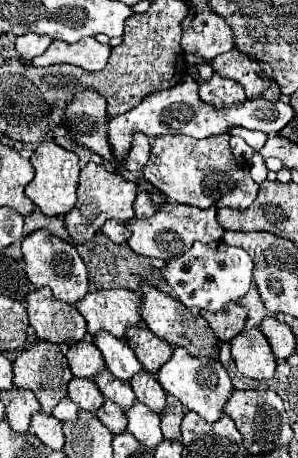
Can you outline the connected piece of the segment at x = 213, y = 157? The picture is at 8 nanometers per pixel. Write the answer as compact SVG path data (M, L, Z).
M158 135L158 137L152 139L150 161L142 169L144 179L150 181L162 195L166 195L168 199L178 201L178 203L194 205L194 207L200 207L200 209L208 209L210 205L246 209L256 199L260 187L250 177L248 163L238 161L232 155L228 139L230 139L230 135L212 135L212 137L206 137L206 139L192 139L192 137L186 137L186 135Z

